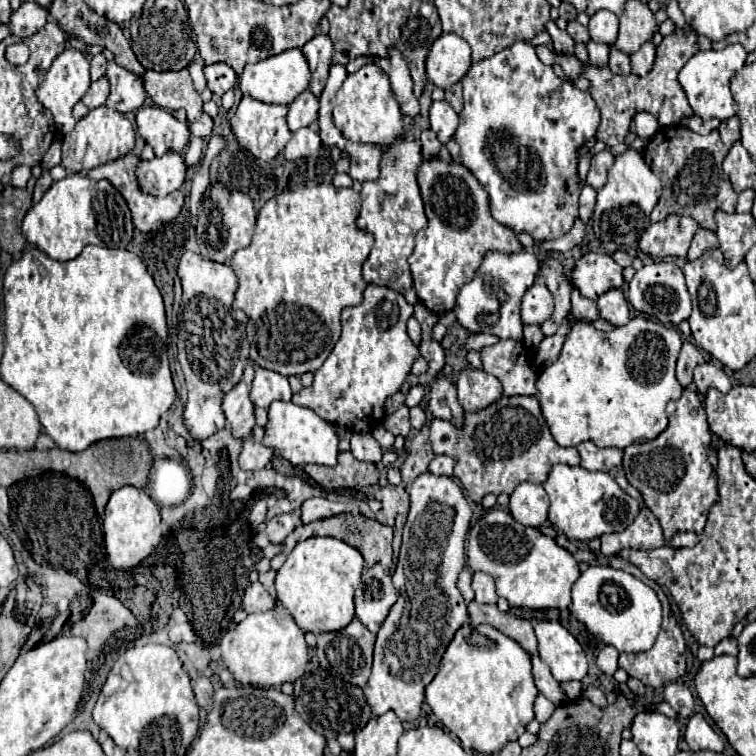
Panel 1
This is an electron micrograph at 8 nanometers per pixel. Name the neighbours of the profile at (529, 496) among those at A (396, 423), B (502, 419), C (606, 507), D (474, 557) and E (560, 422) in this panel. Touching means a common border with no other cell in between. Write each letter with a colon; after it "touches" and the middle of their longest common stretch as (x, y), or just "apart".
A: apart
B: touches (523, 482)
C: touches (548, 498)
D: touches (518, 520)
E: apart

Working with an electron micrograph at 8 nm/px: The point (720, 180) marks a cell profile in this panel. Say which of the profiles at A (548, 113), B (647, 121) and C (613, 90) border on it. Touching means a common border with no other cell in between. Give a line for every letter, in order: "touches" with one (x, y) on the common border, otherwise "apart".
A: apart
B: touches (653, 134)
C: touches (670, 125)

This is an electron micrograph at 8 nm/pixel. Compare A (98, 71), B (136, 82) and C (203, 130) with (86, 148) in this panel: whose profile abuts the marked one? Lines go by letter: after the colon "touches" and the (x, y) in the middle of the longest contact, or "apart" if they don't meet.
A: apart
B: touches (114, 109)
C: apart

